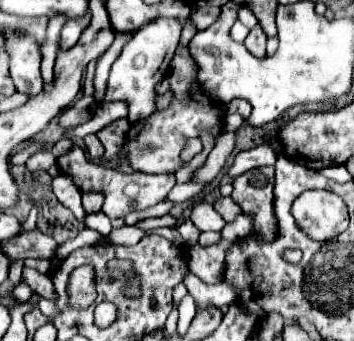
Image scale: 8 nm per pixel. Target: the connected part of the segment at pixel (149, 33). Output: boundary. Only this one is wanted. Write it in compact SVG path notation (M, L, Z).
M157 19L141 27L133 38L123 47L121 55L111 67L107 81L105 101L127 101L129 103L129 121L143 121L155 111L155 85L165 79L171 55L179 45L181 23L177 19Z

